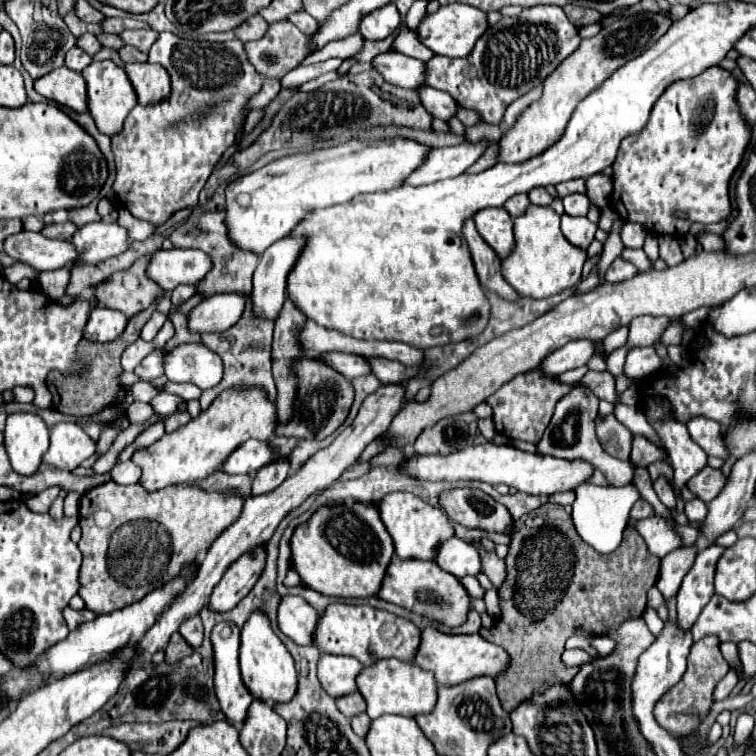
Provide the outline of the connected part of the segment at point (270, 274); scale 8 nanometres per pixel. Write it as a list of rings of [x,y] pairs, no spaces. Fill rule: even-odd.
[[[285,237],[273,243],[261,257],[253,275],[251,303],[253,315],[259,319],[275,321],[285,303],[285,275],[297,261],[303,239]]]

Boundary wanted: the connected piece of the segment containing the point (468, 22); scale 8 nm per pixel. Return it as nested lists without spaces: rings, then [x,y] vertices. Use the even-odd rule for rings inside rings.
[[[451,3],[451,5],[443,5],[439,7],[437,13],[433,15],[427,15],[419,27],[417,27],[417,33],[419,33],[419,39],[421,43],[425,43],[435,55],[445,55],[445,57],[467,57],[477,39],[487,31],[489,23],[487,23],[487,13],[477,9],[477,7],[471,7],[471,5],[463,5],[463,3]]]

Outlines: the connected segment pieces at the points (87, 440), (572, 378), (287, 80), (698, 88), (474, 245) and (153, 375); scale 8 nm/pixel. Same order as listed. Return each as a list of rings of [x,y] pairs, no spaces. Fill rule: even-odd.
[[[57,423],[51,427],[51,447],[43,463],[73,471],[95,453],[95,441],[75,423]]]
[[[586,365],[578,367],[573,370],[566,371],[558,376],[557,379],[565,384],[573,384],[579,381],[579,379],[581,379],[588,370],[589,369]]]
[[[329,59],[325,63],[317,63],[317,65],[299,65],[297,69],[289,71],[283,79],[281,79],[281,85],[283,87],[299,87],[311,79],[317,79],[321,73],[325,71],[335,71],[339,69],[341,65],[341,59]]]
[[[717,65],[693,77],[693,81],[677,81],[669,89],[665,89],[665,93],[653,105],[649,123],[643,127],[641,133],[629,135],[621,141],[621,149],[613,163],[611,205],[623,221],[639,223],[647,231],[681,237],[687,233],[693,221],[717,223],[729,215],[729,179],[737,169],[751,137],[749,127],[745,125],[737,109],[733,97],[735,89],[737,81],[731,77],[729,71],[723,71]],[[677,211],[683,211],[687,217],[675,217]]]
[[[469,219],[469,221],[465,223],[463,235],[465,235],[465,239],[467,239],[467,245],[469,245],[473,263],[475,263],[477,277],[481,279],[481,285],[483,285],[485,289],[497,293],[497,295],[499,295],[501,299],[505,299],[505,301],[517,303],[517,301],[519,301],[517,291],[513,291],[511,285],[503,279],[503,273],[501,273],[501,259],[499,259],[497,253],[493,253],[493,249],[489,249],[489,245],[481,239],[481,235],[479,235],[477,229],[475,229],[475,221],[473,221],[473,219]]]
[[[157,347],[141,361],[141,365],[133,371],[139,377],[139,381],[151,383],[151,381],[155,381],[157,377],[163,375],[163,369],[161,369],[161,357],[163,355],[165,355],[165,351],[161,347]]]

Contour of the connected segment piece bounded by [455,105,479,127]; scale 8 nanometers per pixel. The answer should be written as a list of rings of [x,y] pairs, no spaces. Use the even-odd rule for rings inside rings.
[[[457,105],[457,119],[465,125],[465,127],[469,127],[469,125],[475,125],[477,121],[479,121],[479,117],[477,117],[477,113],[473,113],[473,111],[469,111],[469,109],[465,109],[465,107],[461,107],[461,105]]]

